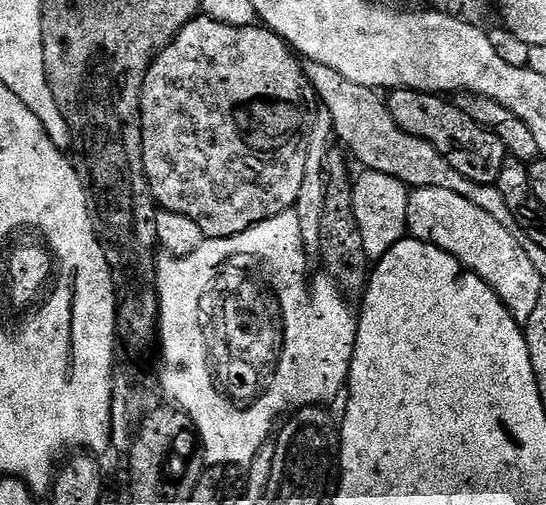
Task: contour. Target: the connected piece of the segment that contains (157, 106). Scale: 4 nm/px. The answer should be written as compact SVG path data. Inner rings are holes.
M204 16L191 19L174 36L171 44L167 44L164 52L154 60L151 68L145 73L145 83L141 93L141 139L143 140L145 175L153 193L153 201L162 210L179 213L195 221L206 239L230 238L236 234L242 234L247 232L247 228L263 220L271 220L284 210L294 209L299 197L299 188L303 185L308 154L308 134L311 123L309 98L311 102L311 87L305 75L302 59L274 30L261 24L235 28L231 24L219 24L219 20L211 20Z

